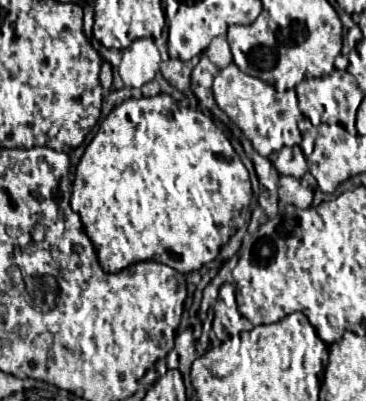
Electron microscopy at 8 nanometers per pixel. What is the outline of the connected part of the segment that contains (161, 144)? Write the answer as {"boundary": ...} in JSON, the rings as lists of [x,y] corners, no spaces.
{"boundary":[[[170,95],[128,99],[112,109],[100,131],[86,147],[72,183],[72,209],[80,215],[100,267],[118,273],[134,263],[152,259],[180,273],[198,271],[212,261],[226,237],[236,229],[242,207],[250,207],[252,187],[248,169],[226,135],[197,108],[184,107]]]}

